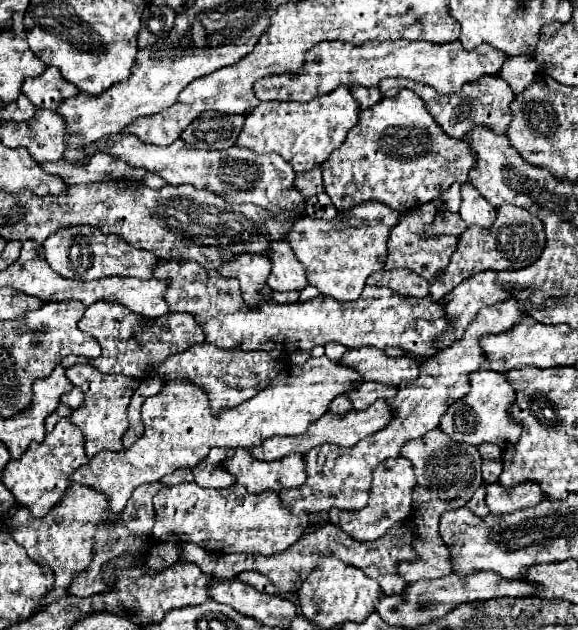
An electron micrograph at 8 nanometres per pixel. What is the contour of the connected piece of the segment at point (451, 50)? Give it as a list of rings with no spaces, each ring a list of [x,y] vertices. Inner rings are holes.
[[[345,41],[319,43],[305,55],[305,67],[297,73],[285,73],[279,77],[263,77],[255,85],[255,93],[261,101],[311,101],[325,95],[339,85],[361,85],[377,87],[385,77],[405,77],[425,85],[431,85],[443,95],[457,93],[465,83],[475,81],[483,75],[501,73],[507,55],[491,45],[479,45],[471,53],[463,49],[459,41],[453,43],[431,43],[431,41],[373,41],[363,45],[351,45]]]

